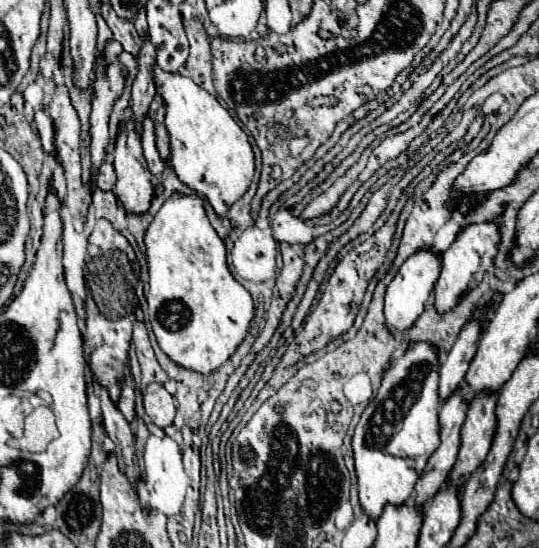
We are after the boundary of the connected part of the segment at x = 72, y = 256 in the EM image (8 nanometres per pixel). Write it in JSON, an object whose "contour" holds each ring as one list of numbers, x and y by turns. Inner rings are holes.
{"contour":[[64,217,64,273,66,283,74,299,78,317,86,317,84,311,84,253,86,253,86,235,74,231,72,223]]}

